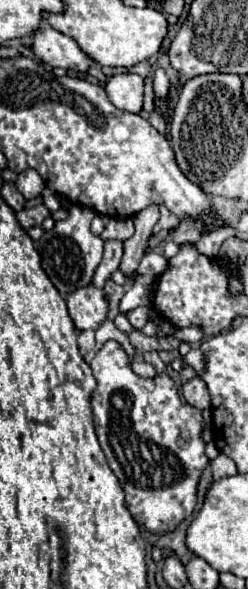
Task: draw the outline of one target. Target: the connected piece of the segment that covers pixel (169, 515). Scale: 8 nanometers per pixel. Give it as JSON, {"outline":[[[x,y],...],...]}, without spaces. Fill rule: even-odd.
{"outline":[[[106,342],[90,362],[98,382],[92,394],[96,436],[126,492],[126,508],[134,520],[154,534],[166,534],[196,506],[198,478],[208,464],[200,436],[204,420],[198,408],[182,404],[170,376],[152,380],[136,376],[128,360],[116,342]]]}

